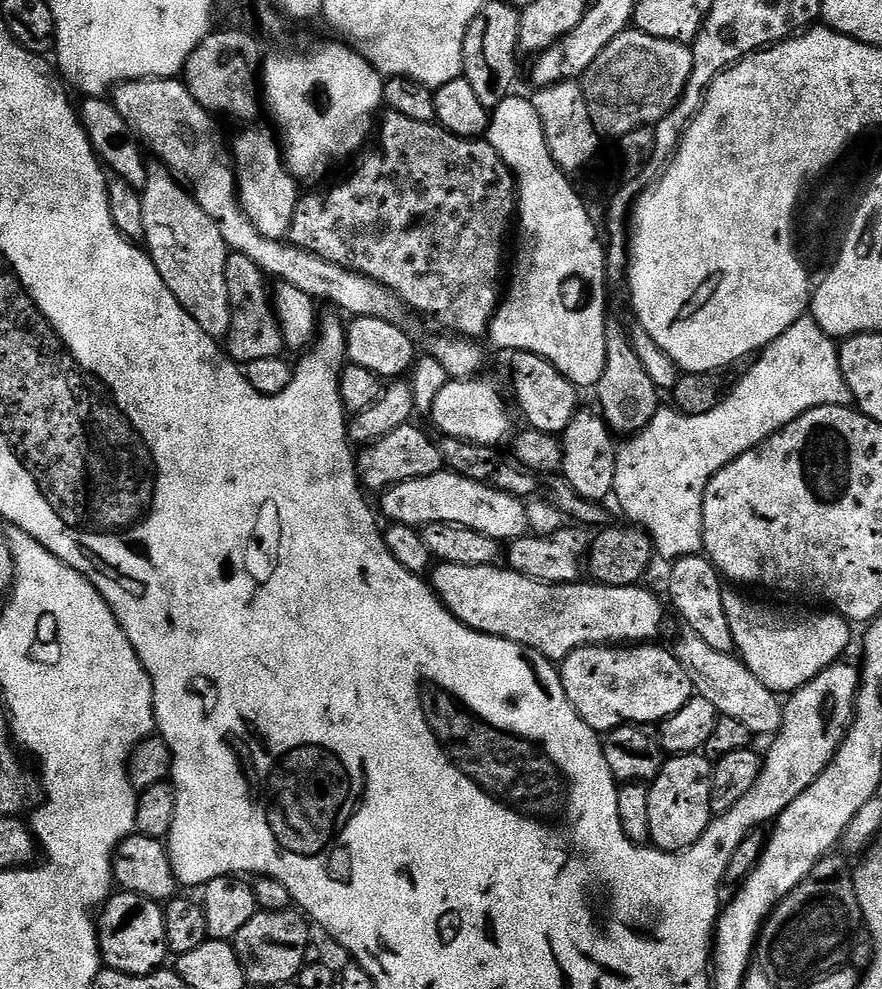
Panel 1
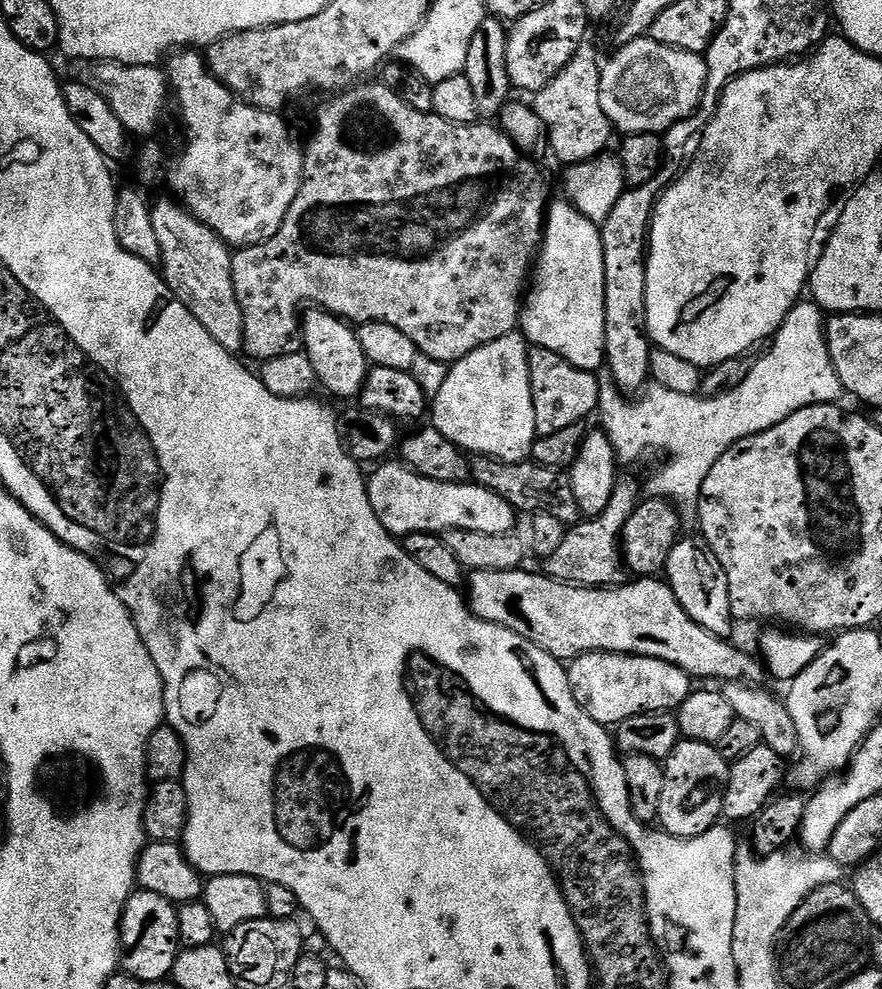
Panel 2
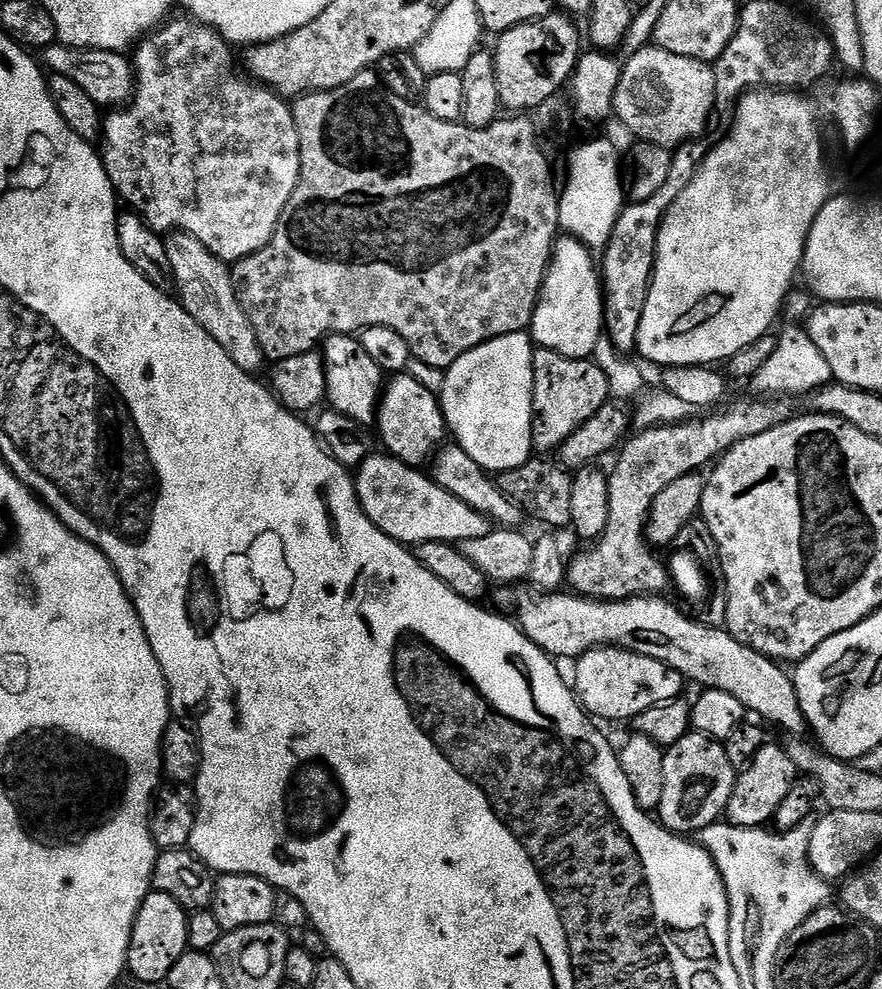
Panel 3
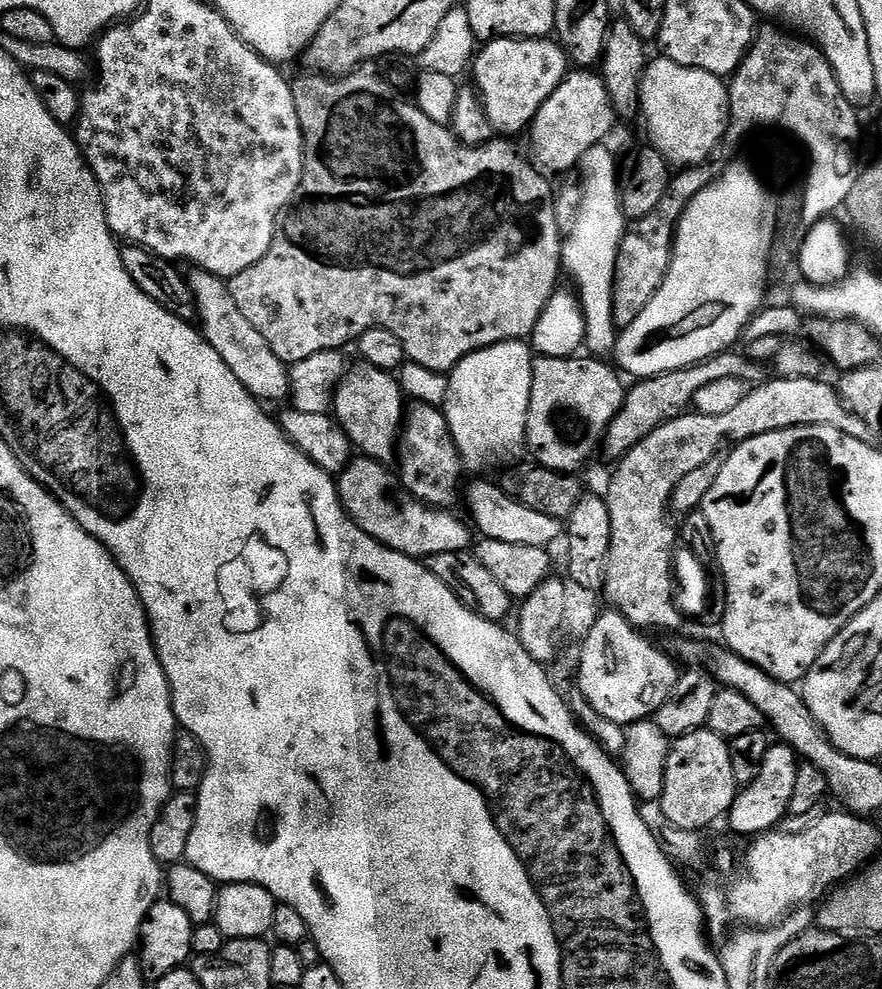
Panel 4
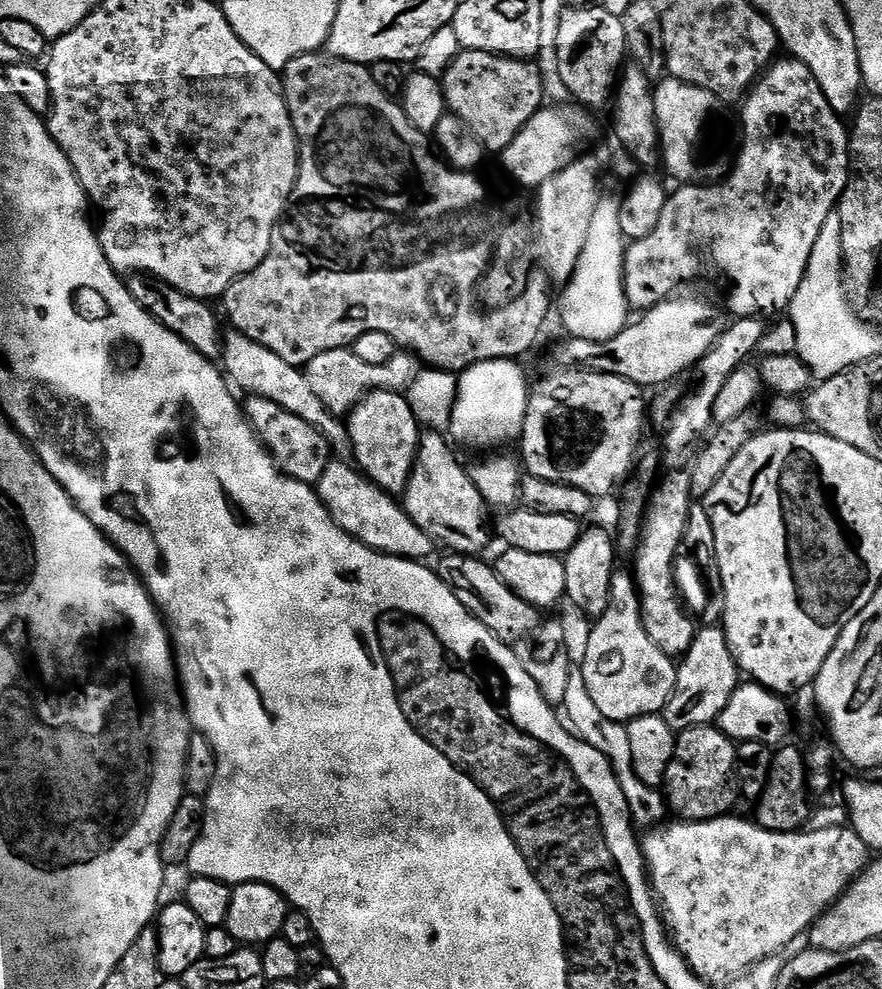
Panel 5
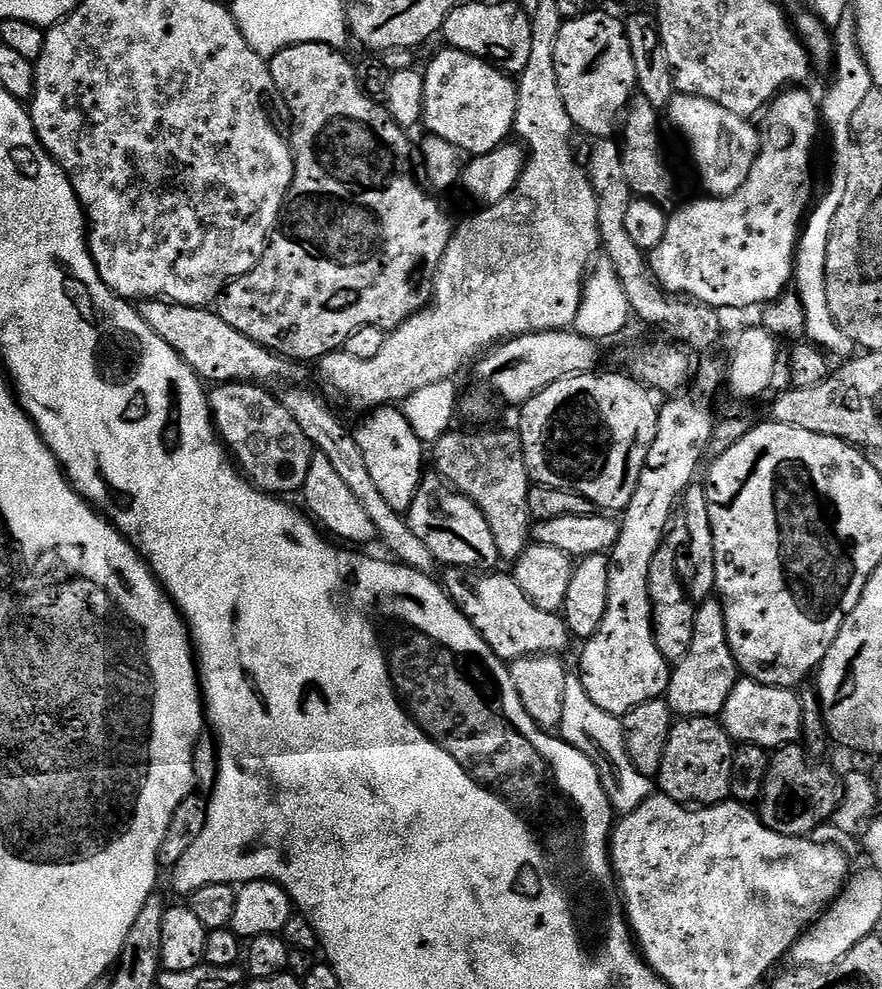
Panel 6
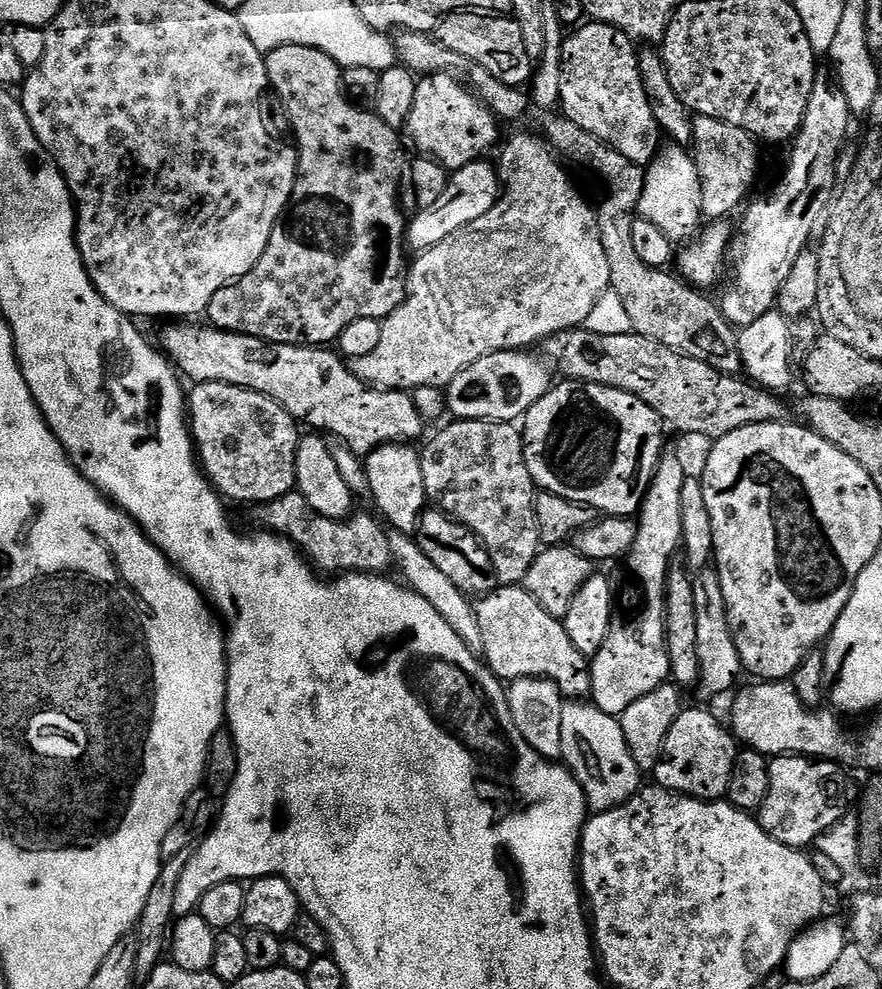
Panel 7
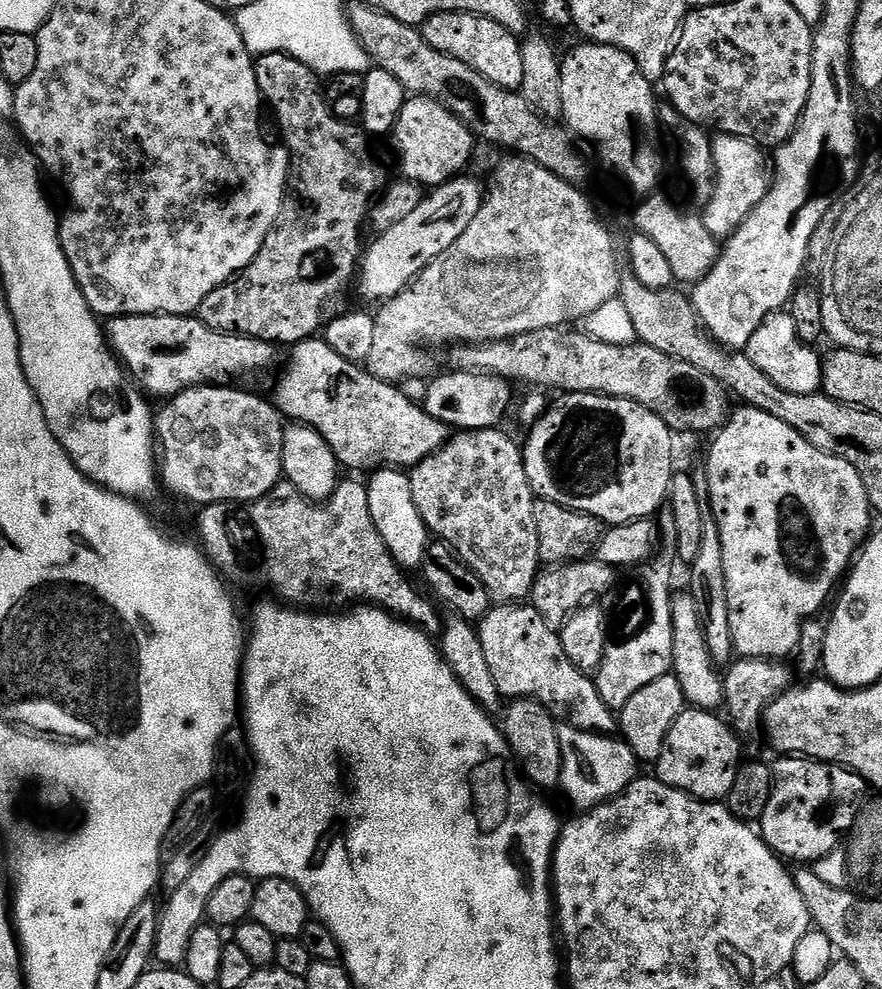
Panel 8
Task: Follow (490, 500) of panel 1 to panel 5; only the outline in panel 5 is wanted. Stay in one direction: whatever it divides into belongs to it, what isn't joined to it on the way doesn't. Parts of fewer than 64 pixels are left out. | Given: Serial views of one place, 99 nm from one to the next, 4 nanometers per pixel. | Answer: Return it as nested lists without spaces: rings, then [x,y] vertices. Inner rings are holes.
[[[329,459],[318,485],[320,500],[330,510],[334,522],[346,534],[362,541],[387,556],[402,556],[406,560],[423,561],[432,552],[434,540],[404,512],[403,503],[393,493],[383,492],[373,480],[357,470],[347,459]]]

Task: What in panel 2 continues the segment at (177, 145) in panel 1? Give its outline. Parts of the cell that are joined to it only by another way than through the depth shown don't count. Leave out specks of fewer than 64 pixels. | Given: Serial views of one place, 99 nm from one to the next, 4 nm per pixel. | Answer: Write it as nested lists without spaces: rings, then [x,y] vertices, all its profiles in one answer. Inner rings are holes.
[[[90,60],[83,65],[84,68],[78,76],[79,83],[90,86],[90,90],[98,90],[106,102],[110,102],[110,110],[118,114],[118,122],[133,137],[148,136],[160,124],[168,104],[170,108],[170,85],[165,69],[155,64],[123,64],[117,60]]]

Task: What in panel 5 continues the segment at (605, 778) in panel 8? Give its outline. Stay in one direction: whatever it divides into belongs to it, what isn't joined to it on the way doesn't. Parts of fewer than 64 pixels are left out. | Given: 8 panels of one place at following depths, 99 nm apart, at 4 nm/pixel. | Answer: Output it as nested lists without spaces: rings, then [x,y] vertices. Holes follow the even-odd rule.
[[[573,666],[570,670],[562,712],[577,738],[594,746],[594,750],[598,750],[610,762],[610,766],[618,778],[618,786],[622,786],[622,794],[626,794],[628,816],[632,819],[633,825],[640,830],[651,830],[665,823],[665,793],[661,789],[646,786],[646,782],[642,782],[642,778],[638,778],[638,774],[634,774],[634,762],[630,758],[630,738],[627,727],[606,718],[606,714],[602,714],[602,710],[598,710],[598,706],[594,706],[594,698],[590,698],[590,690],[586,690],[583,667]]]

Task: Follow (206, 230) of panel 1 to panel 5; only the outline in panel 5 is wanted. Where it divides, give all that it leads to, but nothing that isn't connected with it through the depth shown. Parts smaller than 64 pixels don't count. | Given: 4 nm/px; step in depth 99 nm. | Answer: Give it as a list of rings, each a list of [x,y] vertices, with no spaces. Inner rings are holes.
[[[235,330],[229,333],[229,336],[227,333],[222,340],[222,361],[224,360],[222,368],[227,379],[241,393],[244,391],[248,396],[270,398],[270,402],[278,402],[278,406],[290,410],[290,414],[298,414],[298,418],[310,422],[310,426],[314,426],[324,435],[329,449],[337,457],[351,457],[353,450],[347,423],[341,417],[330,414],[326,406],[322,406],[322,401],[315,396],[304,371],[290,362],[282,362],[282,358],[278,358],[274,350],[266,350],[266,346],[258,346],[258,342],[246,338],[246,334]]]

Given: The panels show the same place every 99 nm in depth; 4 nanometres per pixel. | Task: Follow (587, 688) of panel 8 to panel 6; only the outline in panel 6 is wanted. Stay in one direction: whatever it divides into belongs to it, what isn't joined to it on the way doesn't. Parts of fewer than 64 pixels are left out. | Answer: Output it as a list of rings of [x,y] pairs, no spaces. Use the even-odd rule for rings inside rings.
[[[445,567],[442,587],[456,603],[460,613],[465,616],[482,634],[486,646],[498,654],[498,658],[511,662],[527,656],[541,654],[564,654],[570,641],[570,633],[563,615],[538,610],[526,594],[522,594],[522,586],[510,574],[503,576],[503,571],[478,572],[475,568]]]

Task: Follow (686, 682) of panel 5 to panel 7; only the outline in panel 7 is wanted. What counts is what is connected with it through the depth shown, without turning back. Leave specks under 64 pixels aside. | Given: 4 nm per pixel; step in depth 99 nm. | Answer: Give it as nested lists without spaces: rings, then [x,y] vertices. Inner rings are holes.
[[[715,567],[703,568],[692,576],[694,586],[694,611],[698,621],[698,664],[700,683],[698,691],[704,700],[724,696],[737,687],[736,679],[742,676],[738,646],[730,634],[730,622],[726,618],[726,598],[722,598],[722,578],[718,578]]]

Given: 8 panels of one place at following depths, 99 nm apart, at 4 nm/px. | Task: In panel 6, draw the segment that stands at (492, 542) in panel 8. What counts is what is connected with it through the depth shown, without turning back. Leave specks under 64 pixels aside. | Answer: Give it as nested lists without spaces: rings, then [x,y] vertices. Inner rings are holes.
[[[449,430],[434,444],[436,449],[435,471],[439,472],[457,492],[470,498],[482,510],[490,530],[494,530],[494,542],[498,545],[501,561],[514,562],[530,543],[534,532],[534,521],[530,514],[528,495],[533,485],[530,483],[528,463],[524,461],[524,447],[519,431],[512,432],[456,432]]]

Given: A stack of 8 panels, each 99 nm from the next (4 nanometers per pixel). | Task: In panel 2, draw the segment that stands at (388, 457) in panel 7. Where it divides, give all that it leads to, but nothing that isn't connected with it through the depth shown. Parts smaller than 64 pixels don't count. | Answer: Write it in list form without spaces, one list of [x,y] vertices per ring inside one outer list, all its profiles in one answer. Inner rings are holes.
[[[312,306],[303,313],[302,350],[310,358],[310,366],[314,366],[316,383],[321,389],[324,387],[330,395],[340,400],[359,397],[370,367],[362,350],[362,342],[358,342],[356,328],[351,323],[345,322],[339,315],[331,316],[324,311],[328,310]]]

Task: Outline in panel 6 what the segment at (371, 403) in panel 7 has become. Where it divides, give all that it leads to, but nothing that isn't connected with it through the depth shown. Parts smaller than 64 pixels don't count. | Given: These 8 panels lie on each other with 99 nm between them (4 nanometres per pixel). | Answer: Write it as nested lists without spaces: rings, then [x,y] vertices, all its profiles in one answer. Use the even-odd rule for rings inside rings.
[[[145,298],[139,301],[138,311],[140,317],[146,322],[146,326],[150,326],[150,330],[154,330],[154,334],[158,334],[158,338],[162,338],[162,342],[169,344],[195,370],[197,376],[209,385],[215,386],[233,382],[268,382],[264,380],[299,381],[296,379],[300,376],[301,365],[297,361],[288,360],[276,352],[271,352],[266,346],[246,338],[246,334],[238,334],[238,330],[234,330],[234,326],[222,322],[220,315],[211,307],[195,308],[185,304],[174,304],[170,300]]]

